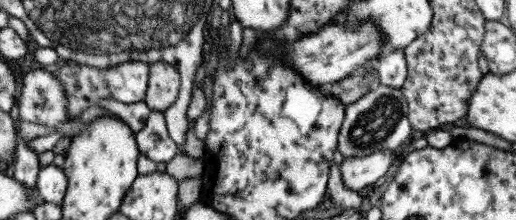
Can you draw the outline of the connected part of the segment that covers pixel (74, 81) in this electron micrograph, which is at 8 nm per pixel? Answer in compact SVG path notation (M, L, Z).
M141 62L122 63L107 69L98 69L86 65L74 63L74 65L60 65L54 74L66 89L68 97L68 117L71 119L80 115L80 109L98 105L102 99L114 99L120 103L138 103L145 101L147 85L149 82L149 65Z

